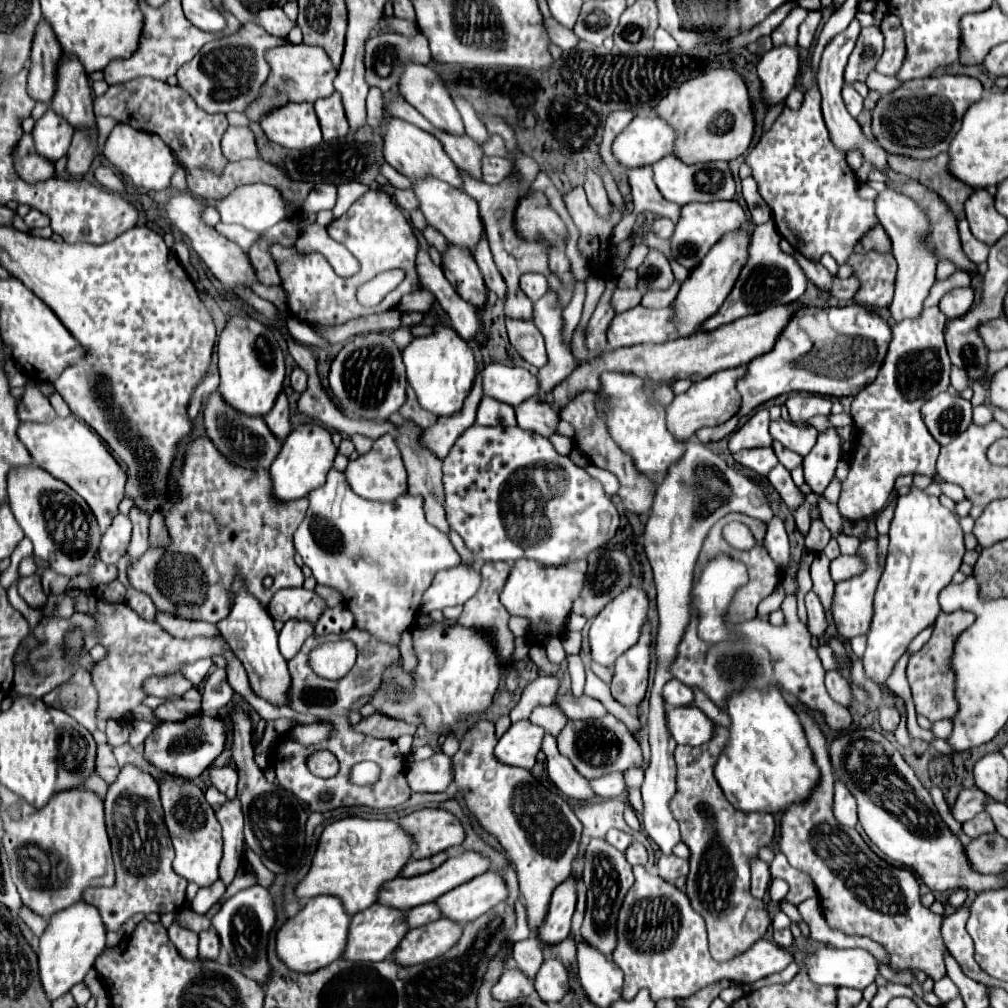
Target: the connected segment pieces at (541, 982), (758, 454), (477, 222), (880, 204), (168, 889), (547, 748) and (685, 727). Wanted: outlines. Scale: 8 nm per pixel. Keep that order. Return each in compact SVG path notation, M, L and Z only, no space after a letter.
M545 959L535 977L535 991L545 1003L555 1003L561 1001L563 995L569 991L567 983L567 969L555 959Z
M757 447L757 449L743 449L739 453L733 455L733 459L737 463L741 463L743 467L759 473L759 475L767 475L779 461L777 455L773 453L771 447Z
M435 177L415 181L415 195L417 195L419 203L421 203L421 213L425 215L427 223L431 227L435 227L439 233L443 233L443 237L451 245L467 249L469 253L473 253L473 249L477 247L477 241L481 241L481 237L485 233L483 221L479 217L477 201L473 201L473 197L469 197L461 189L453 189L447 183L435 179Z
M885 189L877 195L875 213L877 213L879 223L883 225L885 233L889 235L889 239L893 243L893 255L899 263L895 297L893 297L893 303L889 307L891 317L895 321L919 317L923 311L923 301L929 295L929 289L933 287L935 267L937 267L937 259L931 255L927 245L923 243L923 235L929 231L929 219L925 215L925 211L921 207L917 207L917 203L913 203L909 197L899 195L891 189Z
M127 765L109 785L105 795L105 821L115 861L115 885L85 891L85 901L95 905L109 931L117 931L135 913L169 913L185 903L187 881L171 867L173 845L163 821L159 785L141 769Z
M551 735L543 739L543 753L547 755L547 771L551 781L573 801L591 801L597 795L593 793L589 781L577 773L577 769L557 751L557 743Z
M695 705L689 707L667 707L669 733L679 745L699 747L713 737L713 721Z

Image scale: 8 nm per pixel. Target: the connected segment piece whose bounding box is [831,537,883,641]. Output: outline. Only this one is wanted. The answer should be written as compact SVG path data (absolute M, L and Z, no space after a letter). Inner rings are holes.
M863 537L861 545L857 549L857 555L863 557L865 561L865 571L861 575L855 575L851 579L839 581L835 583L835 597L833 597L833 621L837 627L837 633L851 641L853 637L859 635L867 635L869 625L871 625L871 617L873 617L873 595L881 577L881 565L879 565L879 551L877 551L877 539L873 537Z

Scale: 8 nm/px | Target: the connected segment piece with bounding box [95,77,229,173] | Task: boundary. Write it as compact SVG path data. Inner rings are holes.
M139 77L121 85L111 85L101 99L95 99L95 115L107 115L119 123L127 123L141 131L159 135L175 153L179 165L187 171L205 167L213 173L221 173L221 169L225 169L229 163L219 145L225 129L229 127L227 117L223 113L205 113L179 85L171 87L165 81L151 77Z

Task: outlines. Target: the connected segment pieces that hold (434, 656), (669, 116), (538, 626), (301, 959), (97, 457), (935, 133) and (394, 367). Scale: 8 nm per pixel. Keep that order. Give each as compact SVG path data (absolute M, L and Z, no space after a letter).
M431 623L427 629L413 631L413 645L419 659L415 673L409 675L401 665L385 673L385 683L371 699L371 705L379 713L417 723L431 733L447 733L455 729L461 717L479 713L491 705L499 685L501 665L497 665L493 645L477 629Z
M711 69L671 89L659 101L657 115L677 129L677 143L673 143L671 155L685 161L685 165L737 159L747 151L753 139L749 93L741 75L733 69Z
M519 559L501 591L501 603L509 615L519 615L529 619L527 641L535 645L547 645L551 639L561 637L567 625L567 617L573 601L581 595L581 585L585 583L587 559L565 563L559 567L545 567L531 559Z
M321 895L309 899L305 907L295 917L287 919L287 923L281 925L281 929L275 933L277 957L297 973L315 973L317 969L327 967L343 955L349 921L351 917L343 911L337 897Z
M75 415L67 419L57 417L49 425L21 423L17 435L29 449L33 463L47 469L57 479L65 481L87 501L99 523L101 533L105 533L113 517L119 513L117 507L125 495L125 471L109 453L105 441L101 441L101 437L97 437L97 433L93 433L93 429L89 429L85 421L79 421Z
M939 75L909 79L889 95L883 95L871 111L871 131L875 143L889 155L931 159L949 149L951 139L961 129L961 117L969 105L983 95L979 79L967 75Z
M381 331L357 335L345 343L333 359L329 387L349 415L355 415L359 419L389 419L405 403L407 377L405 365L401 361L401 351L393 339Z

